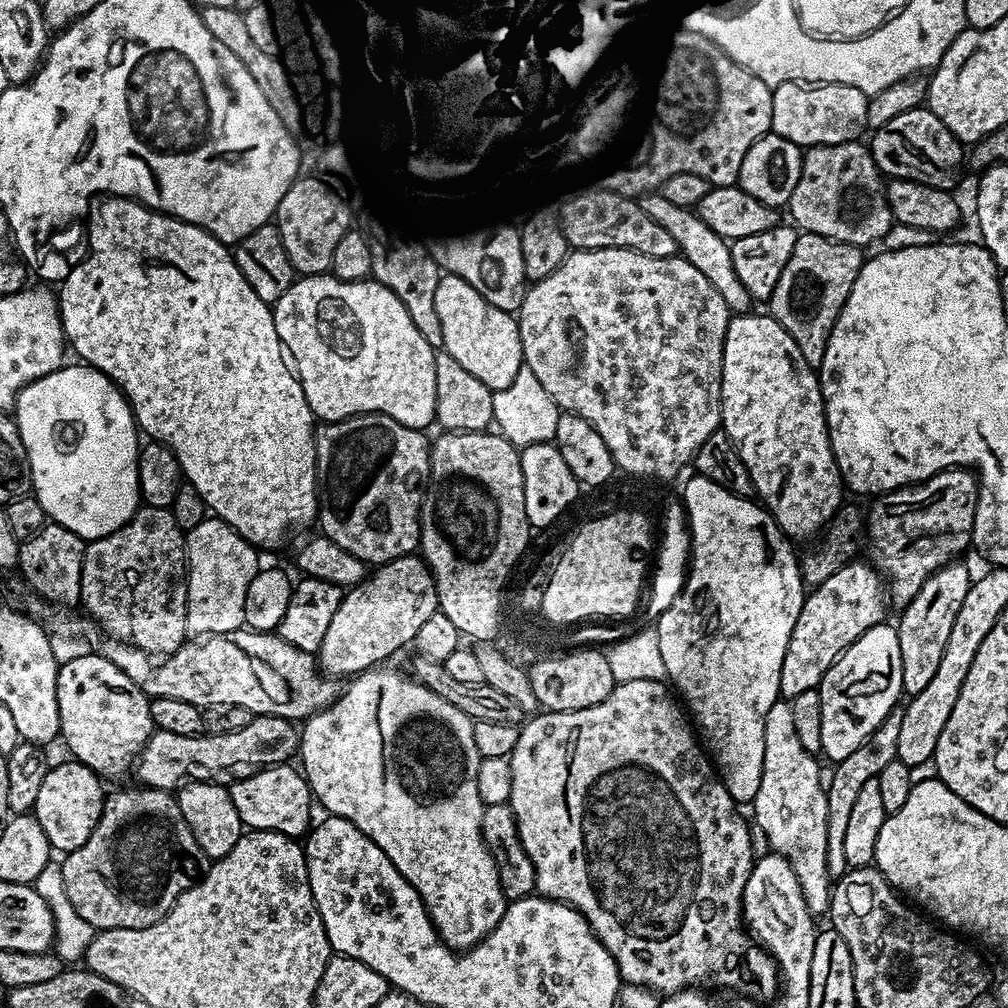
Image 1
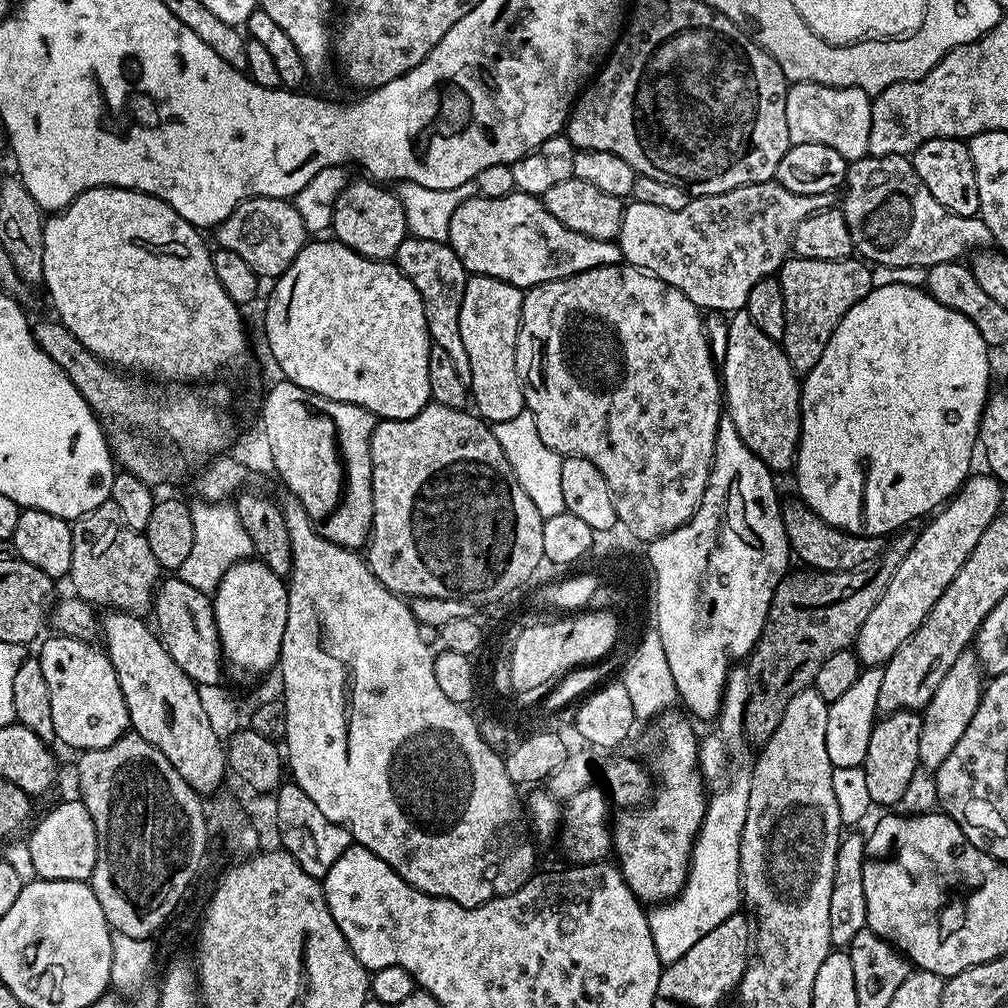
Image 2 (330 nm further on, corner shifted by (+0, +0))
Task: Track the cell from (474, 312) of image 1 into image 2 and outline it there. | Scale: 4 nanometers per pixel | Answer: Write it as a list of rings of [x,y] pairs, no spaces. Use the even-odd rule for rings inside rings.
[[[469,275],[466,294],[462,294],[462,314],[458,326],[462,326],[462,342],[466,346],[466,358],[470,358],[470,400],[475,411],[489,425],[506,422],[525,411],[524,386],[516,369],[516,343],[520,333],[520,315],[524,305],[524,292],[510,282],[493,276]]]

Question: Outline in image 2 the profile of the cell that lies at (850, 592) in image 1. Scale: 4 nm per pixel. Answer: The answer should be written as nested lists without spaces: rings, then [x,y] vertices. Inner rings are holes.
[[[991,474],[976,475],[969,475],[958,494],[927,521],[929,524],[924,529],[916,532],[916,541],[910,554],[902,558],[898,570],[894,570],[894,578],[890,578],[890,586],[886,586],[886,594],[878,598],[878,606],[870,610],[866,622],[862,622],[862,630],[858,630],[854,651],[861,665],[887,664],[891,656],[916,633],[926,614],[930,614],[934,602],[942,598],[954,574],[962,570],[966,558],[974,546],[978,546],[978,538],[982,538],[990,522],[1000,515],[1005,489]]]

